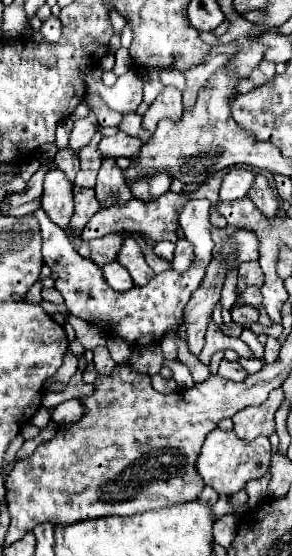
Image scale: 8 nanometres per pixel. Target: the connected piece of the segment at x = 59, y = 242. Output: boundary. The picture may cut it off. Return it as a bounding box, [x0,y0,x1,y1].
[31,200,213,346]

